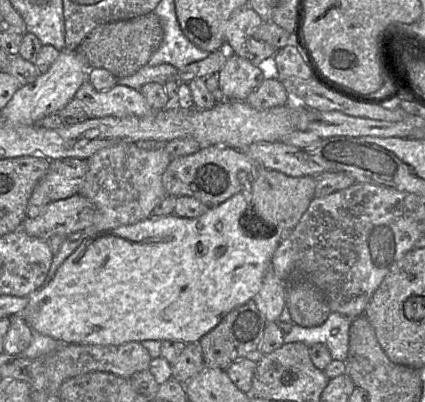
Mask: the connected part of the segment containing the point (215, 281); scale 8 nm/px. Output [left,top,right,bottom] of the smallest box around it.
[20,191,282,345]

